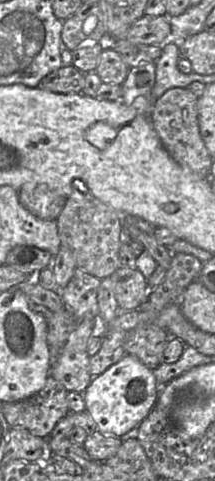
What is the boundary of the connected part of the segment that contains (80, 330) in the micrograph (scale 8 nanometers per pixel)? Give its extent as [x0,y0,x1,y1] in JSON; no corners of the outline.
[50,317,95,393]

